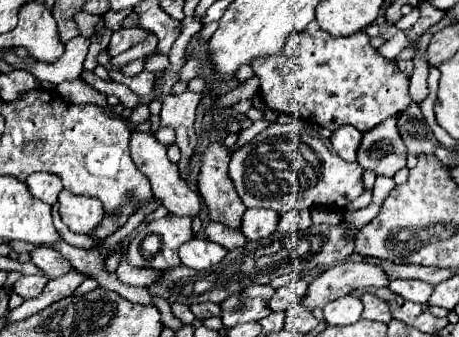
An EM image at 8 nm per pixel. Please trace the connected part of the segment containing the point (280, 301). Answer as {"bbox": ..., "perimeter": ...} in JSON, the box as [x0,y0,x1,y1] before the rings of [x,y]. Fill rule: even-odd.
{"bbox":[268,279,308,311],"perimeter":[[[294,279],[290,283],[286,283],[284,287],[278,287],[276,293],[272,295],[268,307],[272,311],[286,311],[286,307],[294,301],[302,301],[302,297],[308,291],[308,281],[306,279]]]}

